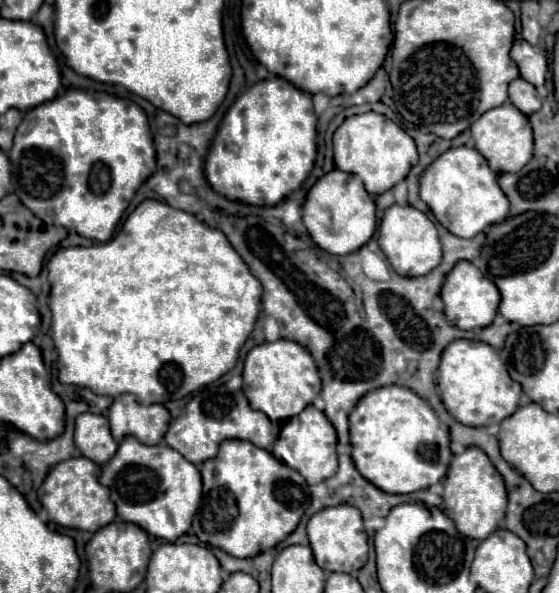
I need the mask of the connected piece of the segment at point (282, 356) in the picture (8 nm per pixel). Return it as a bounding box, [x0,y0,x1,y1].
[243,339,321,421]

